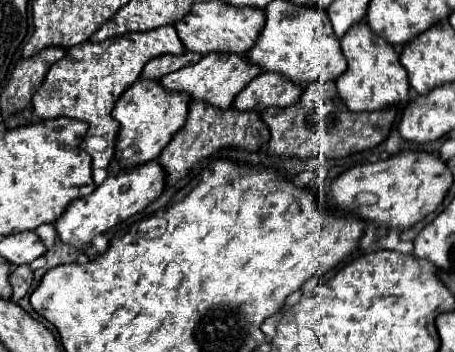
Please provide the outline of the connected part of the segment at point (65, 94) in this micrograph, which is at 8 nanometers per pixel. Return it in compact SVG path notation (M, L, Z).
M174 26L112 36L100 44L76 44L66 50L66 56L62 60L50 66L38 92L32 96L34 114L42 120L66 116L88 122L90 130L80 147L90 154L94 168L108 168L108 164L114 160L114 144L118 138L118 122L112 118L116 98L140 78L140 72L148 60L162 54L180 56L184 52L186 48Z

